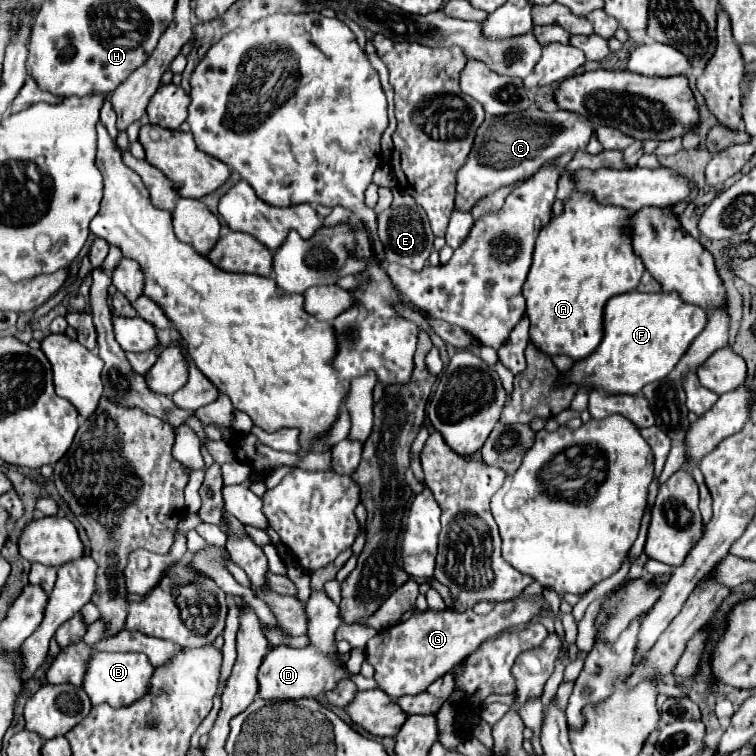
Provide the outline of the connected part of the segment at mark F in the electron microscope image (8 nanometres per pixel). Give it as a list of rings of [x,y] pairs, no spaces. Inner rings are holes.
[[[631,290],[627,294],[619,294],[611,298],[605,306],[605,336],[599,348],[587,356],[585,360],[579,360],[573,364],[573,368],[563,374],[563,380],[571,380],[577,386],[591,384],[597,390],[605,390],[609,394],[639,394],[641,388],[649,382],[665,378],[679,358],[687,352],[693,338],[705,328],[707,324],[707,312],[695,304],[687,304],[681,300],[679,292],[639,292]]]

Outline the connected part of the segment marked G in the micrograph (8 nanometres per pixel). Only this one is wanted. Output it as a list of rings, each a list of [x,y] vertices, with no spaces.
[[[517,596],[511,602],[495,604],[495,608],[485,616],[479,616],[473,610],[457,614],[451,610],[437,612],[427,608],[425,612],[373,636],[365,646],[365,660],[375,668],[375,682],[389,698],[397,700],[401,696],[417,696],[431,682],[475,652],[483,640],[493,638],[507,628],[535,620],[543,606],[543,596]]]

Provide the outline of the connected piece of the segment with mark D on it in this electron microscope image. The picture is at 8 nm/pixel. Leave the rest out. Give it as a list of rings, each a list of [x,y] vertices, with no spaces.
[[[313,590],[311,598],[307,602],[307,618],[309,618],[309,630],[307,636],[311,638],[311,646],[307,648],[293,648],[293,646],[273,646],[269,648],[267,656],[263,658],[263,664],[259,668],[257,680],[259,680],[259,698],[265,700],[297,700],[305,696],[319,696],[327,690],[331,690],[337,680],[347,678],[345,668],[339,666],[339,660],[335,658],[335,630],[339,628],[339,606],[331,602],[331,598],[323,590]]]

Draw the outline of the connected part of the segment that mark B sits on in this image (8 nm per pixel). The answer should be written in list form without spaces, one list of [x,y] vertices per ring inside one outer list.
[[[91,652],[91,660],[87,660],[83,690],[91,698],[91,704],[109,702],[111,706],[127,706],[135,702],[139,696],[147,694],[149,678],[153,674],[153,666],[143,654],[135,652]]]

